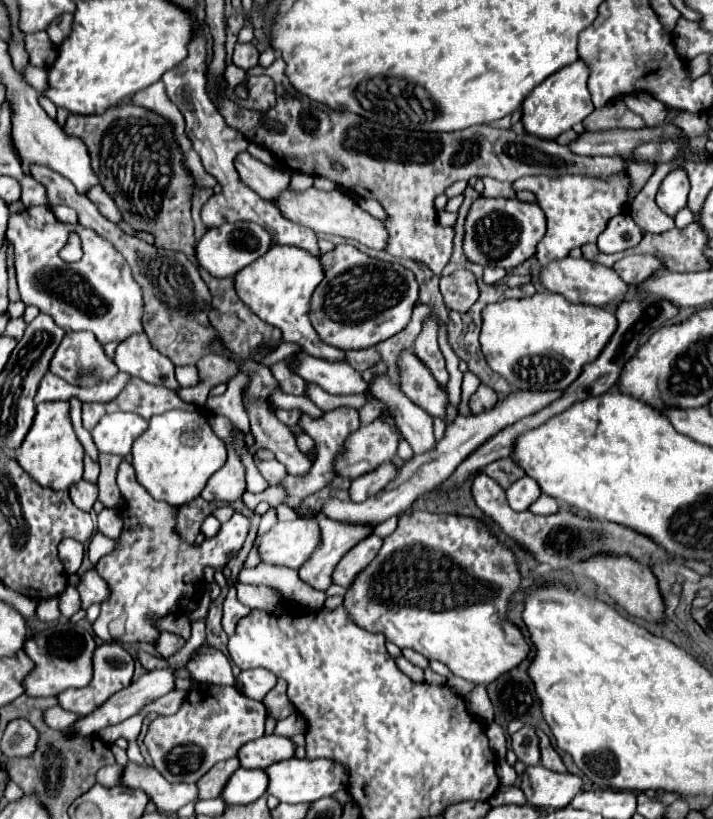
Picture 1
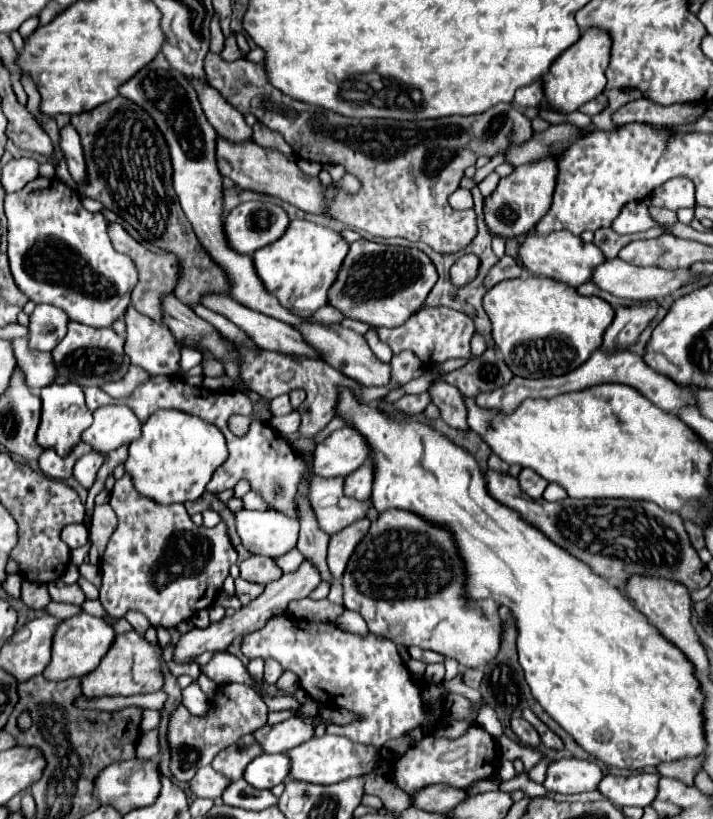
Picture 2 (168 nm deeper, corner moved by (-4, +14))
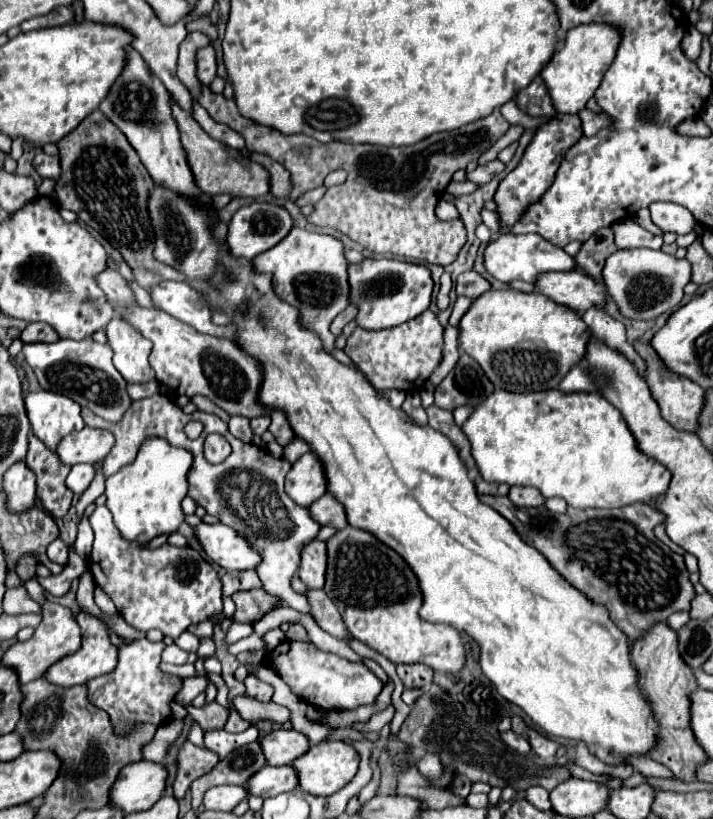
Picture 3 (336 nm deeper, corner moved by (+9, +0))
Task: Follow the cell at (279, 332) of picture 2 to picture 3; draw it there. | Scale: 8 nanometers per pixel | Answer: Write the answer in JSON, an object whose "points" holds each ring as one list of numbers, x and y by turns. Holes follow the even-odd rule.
{"points":[[161,282,151,290,151,298,157,308,171,314,173,318,193,326,197,332,213,334,213,336,229,336,237,344,237,336,233,338,233,328,221,328,213,324,213,310,205,304,205,296,195,288,189,288,185,282]]}

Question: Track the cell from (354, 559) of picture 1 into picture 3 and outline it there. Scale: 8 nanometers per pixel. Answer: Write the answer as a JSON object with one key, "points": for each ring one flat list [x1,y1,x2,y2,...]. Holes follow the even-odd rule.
{"points":[[313,540,301,552,299,578,307,584,307,588,323,588,327,572,327,542]]}

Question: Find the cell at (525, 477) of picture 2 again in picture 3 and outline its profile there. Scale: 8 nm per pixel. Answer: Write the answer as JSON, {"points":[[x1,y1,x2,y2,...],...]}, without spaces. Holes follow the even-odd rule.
{"points":[[511,486,509,500,513,500,513,504,517,504,519,508,533,508,545,502,545,498,535,488,525,488,525,486]]}

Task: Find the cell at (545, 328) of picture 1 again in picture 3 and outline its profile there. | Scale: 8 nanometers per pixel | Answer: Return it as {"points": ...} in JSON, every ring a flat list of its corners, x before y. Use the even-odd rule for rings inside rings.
{"points":[[489,290,481,294,459,322,461,348,479,362,495,388,507,392,555,390,573,364,587,354,591,338,583,318,547,296,517,290]]}

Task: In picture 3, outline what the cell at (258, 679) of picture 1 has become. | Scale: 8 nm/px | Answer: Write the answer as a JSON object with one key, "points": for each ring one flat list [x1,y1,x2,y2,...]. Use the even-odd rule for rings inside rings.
{"points":[[253,674,247,676,245,688,247,688,247,694,249,694,249,696,253,696,253,698,257,698,257,700,261,700,261,702,269,702,271,696,273,696,273,688,271,688,269,684,261,682,259,678,255,678]]}

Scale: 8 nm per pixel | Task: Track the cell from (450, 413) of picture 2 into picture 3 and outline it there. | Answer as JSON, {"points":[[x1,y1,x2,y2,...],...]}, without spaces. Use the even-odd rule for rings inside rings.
{"points":[[429,406,427,408,427,416,429,416,429,426,437,432,441,432,443,436,447,436,453,446,459,450,459,456,463,460,463,464,467,464,469,470,475,470,475,460,471,458,471,448,469,448,469,440,465,438,463,430,453,422,453,414,449,410,437,408,437,406]]}

